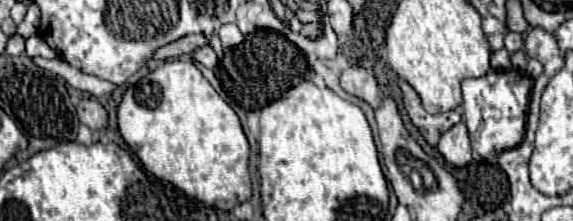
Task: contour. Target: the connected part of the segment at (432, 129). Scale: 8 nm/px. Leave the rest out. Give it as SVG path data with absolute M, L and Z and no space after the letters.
M399 79L399 87L401 87L401 93L403 93L403 103L405 103L405 109L413 121L413 125L419 129L419 133L425 137L425 141L435 147L439 137L451 129L455 123L461 121L461 115L457 111L447 111L447 113L439 113L439 115L429 115L423 105L421 105L421 99L419 95L415 93L415 89Z

